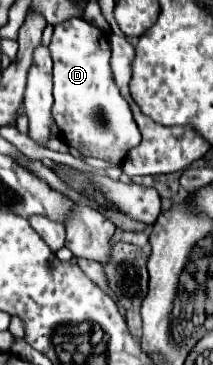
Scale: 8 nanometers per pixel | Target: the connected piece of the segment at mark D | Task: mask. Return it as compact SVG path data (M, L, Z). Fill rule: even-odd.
M68 19L54 25L50 51L54 61L52 117L62 131L62 139L86 157L98 157L112 165L122 161L142 137L128 101L112 81L108 35L84 19Z

